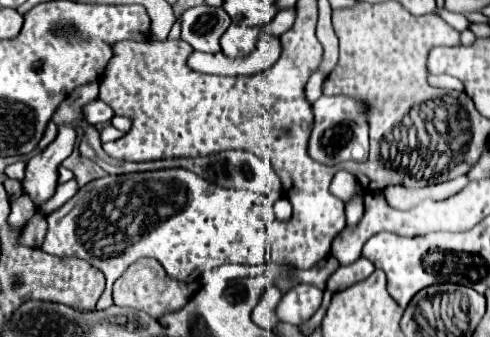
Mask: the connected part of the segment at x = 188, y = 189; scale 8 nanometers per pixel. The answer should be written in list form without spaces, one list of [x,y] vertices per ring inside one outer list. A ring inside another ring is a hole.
[[[184,169],[106,175],[80,187],[80,191],[72,199],[68,199],[62,207],[58,207],[46,217],[48,233],[46,233],[42,251],[58,257],[78,257],[88,261],[96,269],[100,269],[106,277],[106,289],[98,299],[96,309],[106,309],[114,303],[112,301],[114,281],[122,277],[122,273],[136,259],[142,259],[142,257],[158,259],[172,279],[190,283],[200,278],[201,287],[208,277],[214,277],[220,283],[224,283],[224,281],[239,279],[238,277],[255,277],[263,274],[266,269],[264,265],[266,223],[274,219],[287,221],[291,216],[292,206],[286,196],[282,196],[274,204],[266,195],[260,195],[250,187],[224,189]]]

